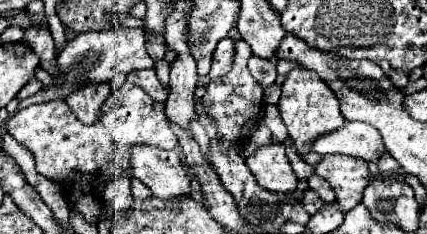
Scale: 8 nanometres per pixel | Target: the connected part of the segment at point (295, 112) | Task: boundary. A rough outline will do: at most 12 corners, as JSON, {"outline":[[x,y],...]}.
{"outline":[[292,69],[278,109],[298,153],[344,125],[338,97]]}

